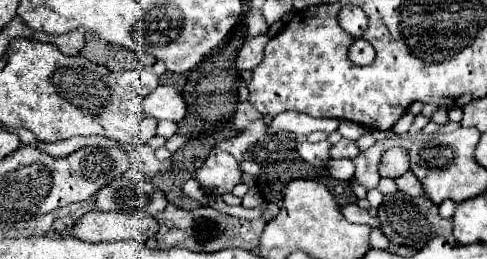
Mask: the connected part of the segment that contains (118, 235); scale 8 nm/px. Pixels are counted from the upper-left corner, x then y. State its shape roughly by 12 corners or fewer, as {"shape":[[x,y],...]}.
{"shape":[[88,212],[66,234],[86,242],[146,240],[156,218]]}

